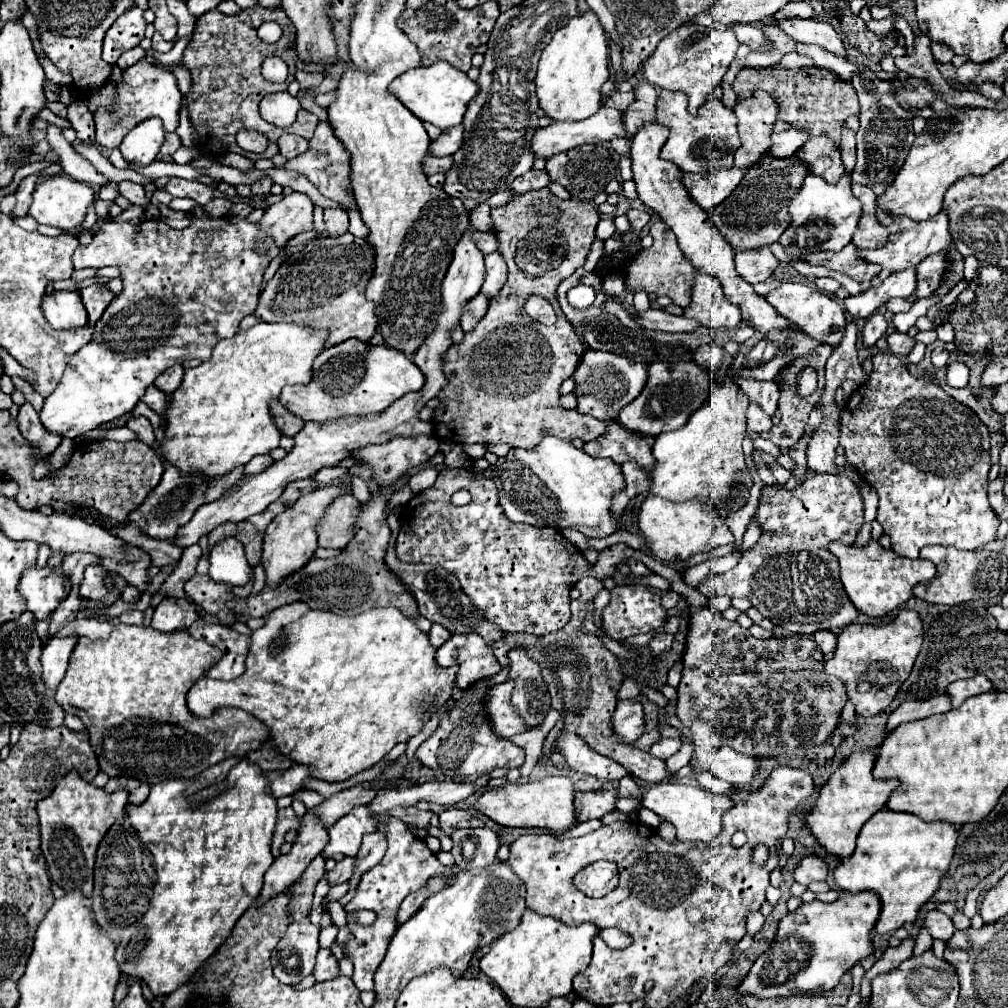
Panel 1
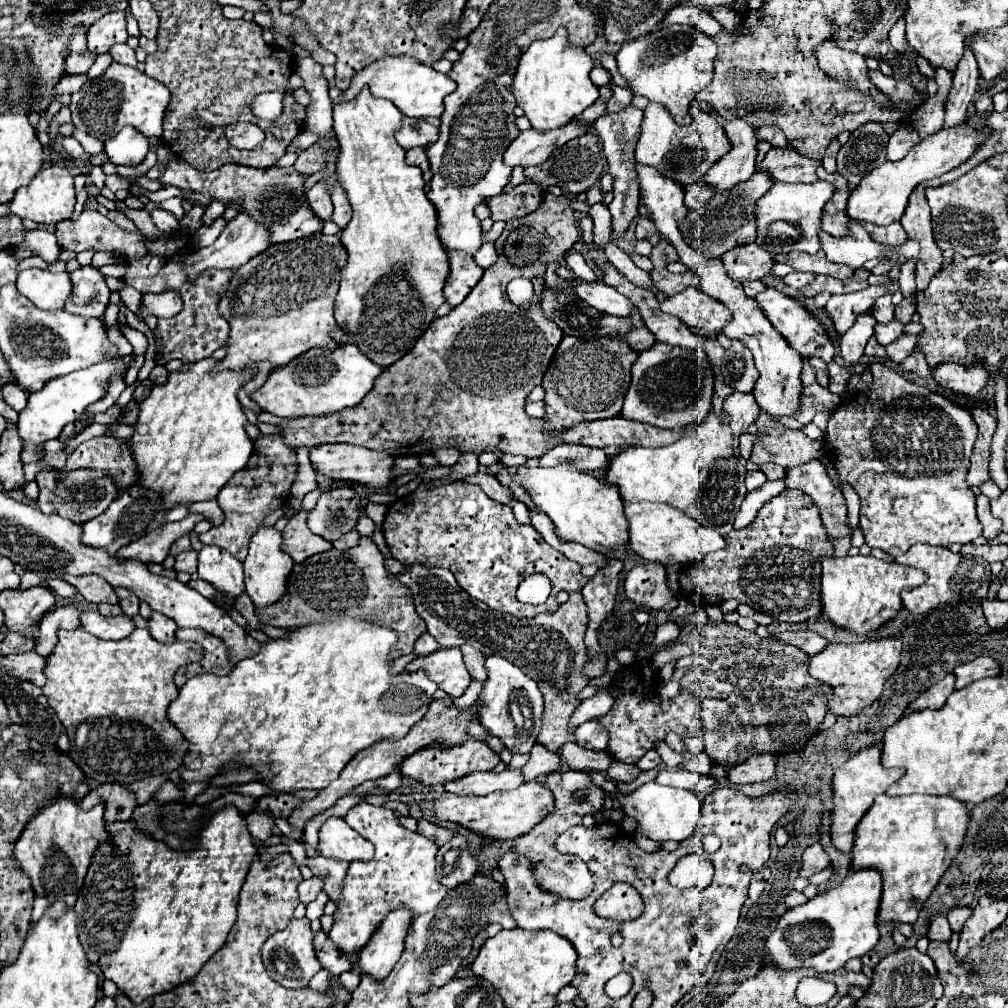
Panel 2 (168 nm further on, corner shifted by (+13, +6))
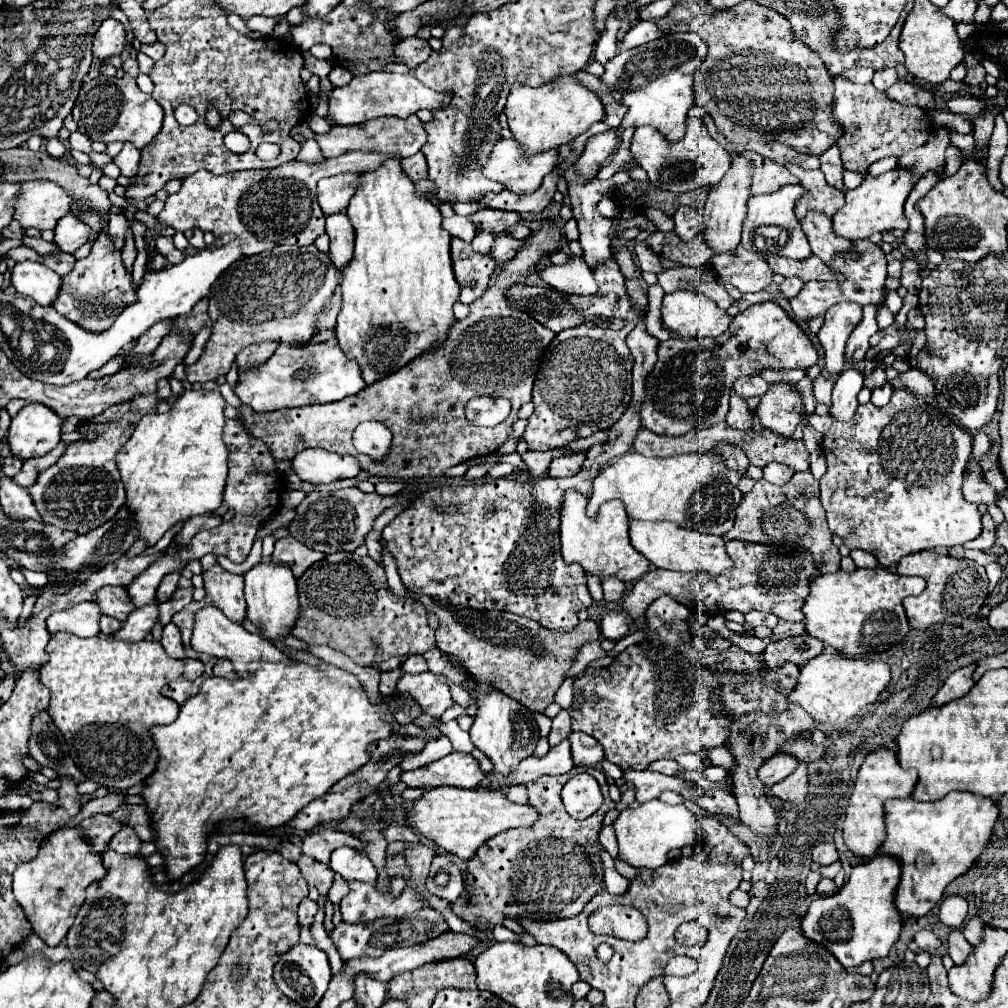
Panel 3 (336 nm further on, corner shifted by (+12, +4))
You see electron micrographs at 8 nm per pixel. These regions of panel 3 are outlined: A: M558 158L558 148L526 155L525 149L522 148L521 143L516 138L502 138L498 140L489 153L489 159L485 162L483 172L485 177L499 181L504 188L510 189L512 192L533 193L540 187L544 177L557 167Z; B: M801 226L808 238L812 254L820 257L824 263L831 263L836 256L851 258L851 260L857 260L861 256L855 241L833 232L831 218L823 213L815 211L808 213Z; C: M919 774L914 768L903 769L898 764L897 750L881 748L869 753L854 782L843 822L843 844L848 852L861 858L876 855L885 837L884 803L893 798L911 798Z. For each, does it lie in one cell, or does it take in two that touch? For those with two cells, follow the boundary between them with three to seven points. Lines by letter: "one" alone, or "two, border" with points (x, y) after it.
A: one
B: one
C: one

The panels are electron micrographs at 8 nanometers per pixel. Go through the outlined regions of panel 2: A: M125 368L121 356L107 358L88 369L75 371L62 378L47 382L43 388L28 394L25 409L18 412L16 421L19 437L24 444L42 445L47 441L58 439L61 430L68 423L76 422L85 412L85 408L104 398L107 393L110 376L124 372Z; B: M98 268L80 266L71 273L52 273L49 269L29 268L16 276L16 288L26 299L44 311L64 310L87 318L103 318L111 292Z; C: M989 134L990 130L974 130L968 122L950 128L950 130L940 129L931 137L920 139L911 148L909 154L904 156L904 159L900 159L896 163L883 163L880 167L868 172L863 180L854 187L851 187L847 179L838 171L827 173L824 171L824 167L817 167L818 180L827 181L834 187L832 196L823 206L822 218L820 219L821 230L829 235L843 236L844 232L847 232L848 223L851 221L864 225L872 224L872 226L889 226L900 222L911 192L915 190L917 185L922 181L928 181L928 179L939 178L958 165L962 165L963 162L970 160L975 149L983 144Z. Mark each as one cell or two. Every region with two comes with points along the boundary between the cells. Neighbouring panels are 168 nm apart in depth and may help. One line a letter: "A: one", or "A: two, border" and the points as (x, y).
A: one
B: two, border (70, 273), (71, 288), (63, 303), (64, 309)
C: two, border (851, 187), (843, 211), (850, 221)

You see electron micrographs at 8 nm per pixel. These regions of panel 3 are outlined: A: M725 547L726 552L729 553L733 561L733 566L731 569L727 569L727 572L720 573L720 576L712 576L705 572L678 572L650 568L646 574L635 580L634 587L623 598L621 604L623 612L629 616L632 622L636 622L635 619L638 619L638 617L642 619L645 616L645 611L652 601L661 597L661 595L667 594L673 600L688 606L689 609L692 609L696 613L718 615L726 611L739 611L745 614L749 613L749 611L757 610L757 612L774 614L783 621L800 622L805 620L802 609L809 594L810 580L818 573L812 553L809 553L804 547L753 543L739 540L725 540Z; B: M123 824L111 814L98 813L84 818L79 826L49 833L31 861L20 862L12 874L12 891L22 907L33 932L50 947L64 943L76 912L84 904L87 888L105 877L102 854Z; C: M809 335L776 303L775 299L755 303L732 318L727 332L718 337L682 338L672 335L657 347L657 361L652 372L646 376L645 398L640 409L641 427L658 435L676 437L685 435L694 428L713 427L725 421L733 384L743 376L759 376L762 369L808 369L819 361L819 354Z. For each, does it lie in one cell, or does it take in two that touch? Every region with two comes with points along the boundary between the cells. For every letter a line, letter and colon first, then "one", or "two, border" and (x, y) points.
A: one
B: two, border (79, 826), (89, 840), (91, 850), (101, 854)
C: one

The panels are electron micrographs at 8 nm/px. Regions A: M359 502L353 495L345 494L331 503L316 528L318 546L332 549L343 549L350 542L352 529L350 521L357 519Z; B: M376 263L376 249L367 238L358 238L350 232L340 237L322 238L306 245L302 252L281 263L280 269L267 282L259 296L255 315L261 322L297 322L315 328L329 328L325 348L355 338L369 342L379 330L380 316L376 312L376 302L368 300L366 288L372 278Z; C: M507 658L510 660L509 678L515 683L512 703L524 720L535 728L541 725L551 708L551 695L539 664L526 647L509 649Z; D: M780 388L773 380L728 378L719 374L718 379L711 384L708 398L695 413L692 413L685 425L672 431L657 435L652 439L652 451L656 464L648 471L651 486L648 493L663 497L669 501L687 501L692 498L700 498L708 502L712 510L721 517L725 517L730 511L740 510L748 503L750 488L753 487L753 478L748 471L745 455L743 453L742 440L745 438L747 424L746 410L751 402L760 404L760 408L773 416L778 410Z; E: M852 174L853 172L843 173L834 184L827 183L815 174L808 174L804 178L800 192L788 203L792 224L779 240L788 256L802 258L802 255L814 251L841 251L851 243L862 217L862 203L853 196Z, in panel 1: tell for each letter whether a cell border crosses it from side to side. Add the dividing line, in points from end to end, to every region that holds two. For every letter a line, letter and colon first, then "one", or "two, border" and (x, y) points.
A: one
B: one
C: one
D: two, border (732, 378), (731, 380), (747, 396), (750, 402)
E: one

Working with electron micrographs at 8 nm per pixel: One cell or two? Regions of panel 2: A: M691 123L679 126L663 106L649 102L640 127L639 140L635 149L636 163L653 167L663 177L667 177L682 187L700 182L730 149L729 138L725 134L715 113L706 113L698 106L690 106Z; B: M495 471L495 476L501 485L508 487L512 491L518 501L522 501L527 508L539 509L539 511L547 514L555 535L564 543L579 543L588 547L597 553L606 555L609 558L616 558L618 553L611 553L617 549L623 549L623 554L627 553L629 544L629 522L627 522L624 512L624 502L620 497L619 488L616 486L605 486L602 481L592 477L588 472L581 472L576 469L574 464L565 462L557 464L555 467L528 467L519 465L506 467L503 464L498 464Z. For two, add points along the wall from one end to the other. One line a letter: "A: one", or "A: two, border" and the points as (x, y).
A: one
B: one

